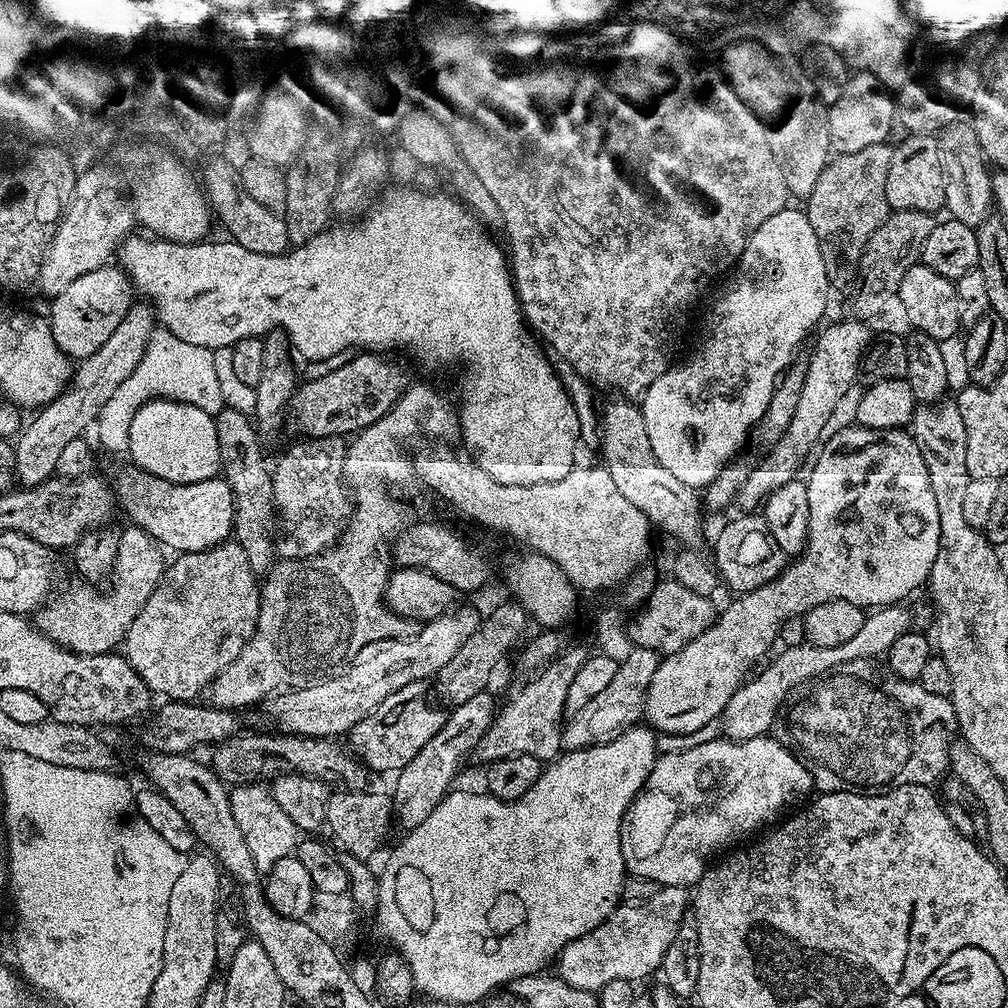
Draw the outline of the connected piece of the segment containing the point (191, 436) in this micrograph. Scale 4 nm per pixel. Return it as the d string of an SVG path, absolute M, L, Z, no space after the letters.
M159 398L149 400L130 422L127 451L135 467L166 482L206 482L221 475L216 421L213 413L203 412L199 404L180 404L177 400Z

